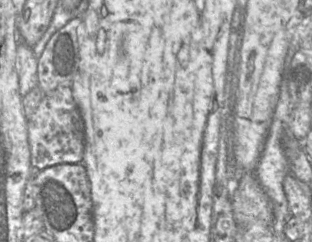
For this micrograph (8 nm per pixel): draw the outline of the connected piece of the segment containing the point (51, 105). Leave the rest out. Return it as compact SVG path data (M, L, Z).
M70 86L44 94L36 111L27 119L32 176L58 164L82 163L85 149L84 124Z

